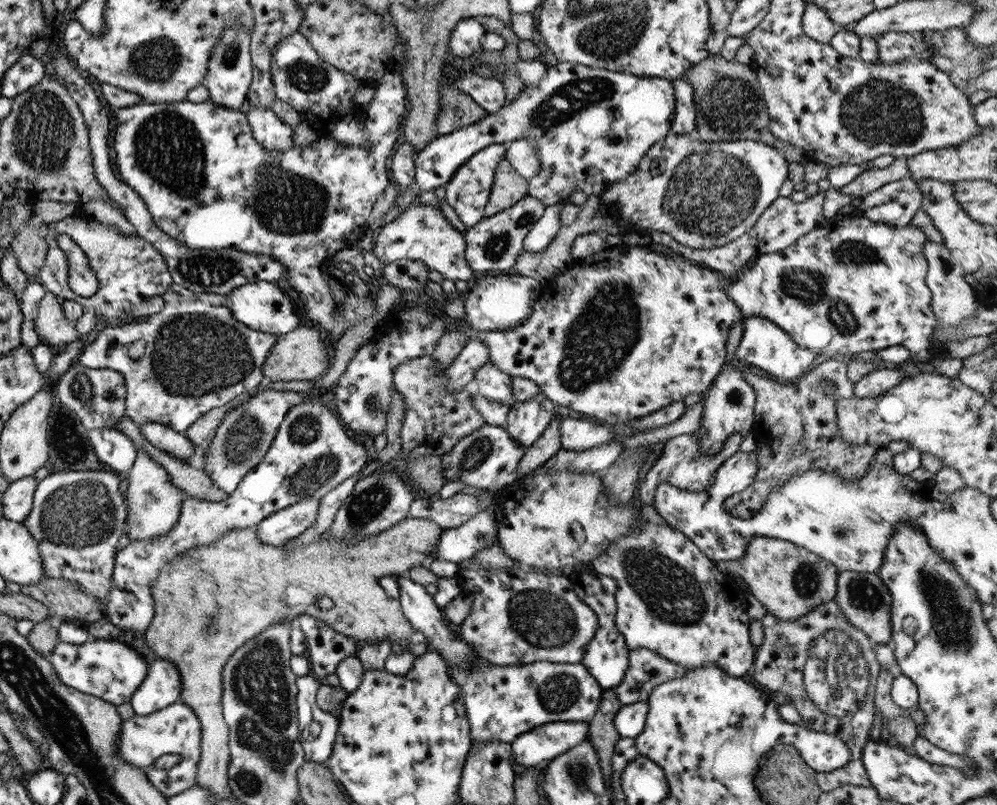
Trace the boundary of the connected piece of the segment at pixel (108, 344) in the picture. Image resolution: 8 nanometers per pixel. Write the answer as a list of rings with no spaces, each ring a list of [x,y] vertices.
[[[199,298],[194,301],[178,302],[178,304],[166,303],[162,310],[155,312],[149,316],[139,317],[131,322],[126,322],[120,326],[104,327],[103,330],[98,330],[92,341],[81,351],[77,357],[77,361],[86,368],[110,368],[120,372],[126,378],[126,410],[125,414],[130,416],[130,419],[137,425],[154,422],[169,427],[171,430],[177,431],[180,434],[185,434],[186,430],[204,414],[210,410],[224,406],[232,401],[234,397],[239,397],[249,393],[252,389],[266,381],[263,375],[263,364],[266,362],[266,356],[270,354],[271,348],[276,344],[277,335],[267,332],[255,331],[248,328],[246,325],[234,319],[232,311],[227,306],[210,305],[207,301],[201,301]]]

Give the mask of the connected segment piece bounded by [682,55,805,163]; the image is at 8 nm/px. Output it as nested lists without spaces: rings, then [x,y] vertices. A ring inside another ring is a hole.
[[[708,55],[684,72],[683,80],[694,93],[696,130],[706,142],[755,140],[776,148],[789,162],[804,161],[804,150],[774,136],[769,129],[769,116],[763,94],[751,64],[728,61],[720,55]]]

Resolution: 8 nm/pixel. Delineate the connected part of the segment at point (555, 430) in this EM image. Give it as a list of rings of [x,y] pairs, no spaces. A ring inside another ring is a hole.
[[[557,413],[551,426],[525,450],[524,457],[518,463],[517,479],[526,477],[536,466],[546,463],[561,450],[559,427],[562,420],[563,417]]]

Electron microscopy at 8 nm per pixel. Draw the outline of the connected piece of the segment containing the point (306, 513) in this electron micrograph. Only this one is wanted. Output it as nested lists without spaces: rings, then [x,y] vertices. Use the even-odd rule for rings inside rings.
[[[303,498],[302,501],[262,519],[256,525],[256,535],[263,544],[269,546],[279,546],[292,541],[312,526],[318,516],[318,510],[320,500]]]

